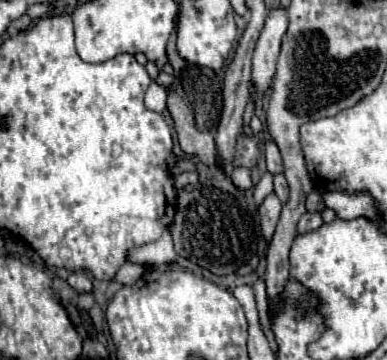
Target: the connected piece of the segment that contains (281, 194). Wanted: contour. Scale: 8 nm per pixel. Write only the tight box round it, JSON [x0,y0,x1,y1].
[275,175,289,203]

